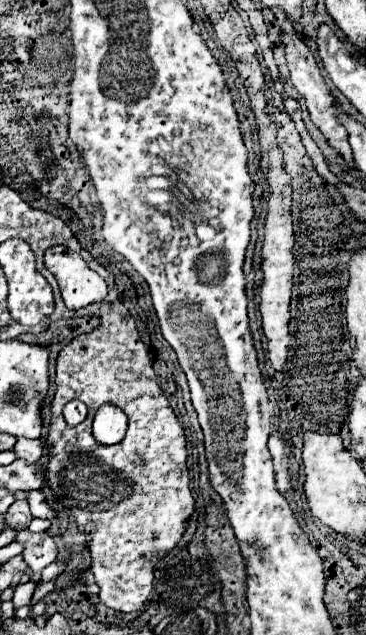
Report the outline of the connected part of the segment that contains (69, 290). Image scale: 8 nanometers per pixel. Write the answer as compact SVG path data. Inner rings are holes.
M59 244L47 248L45 266L57 278L67 308L79 310L93 302L101 302L107 296L105 280L67 246Z

